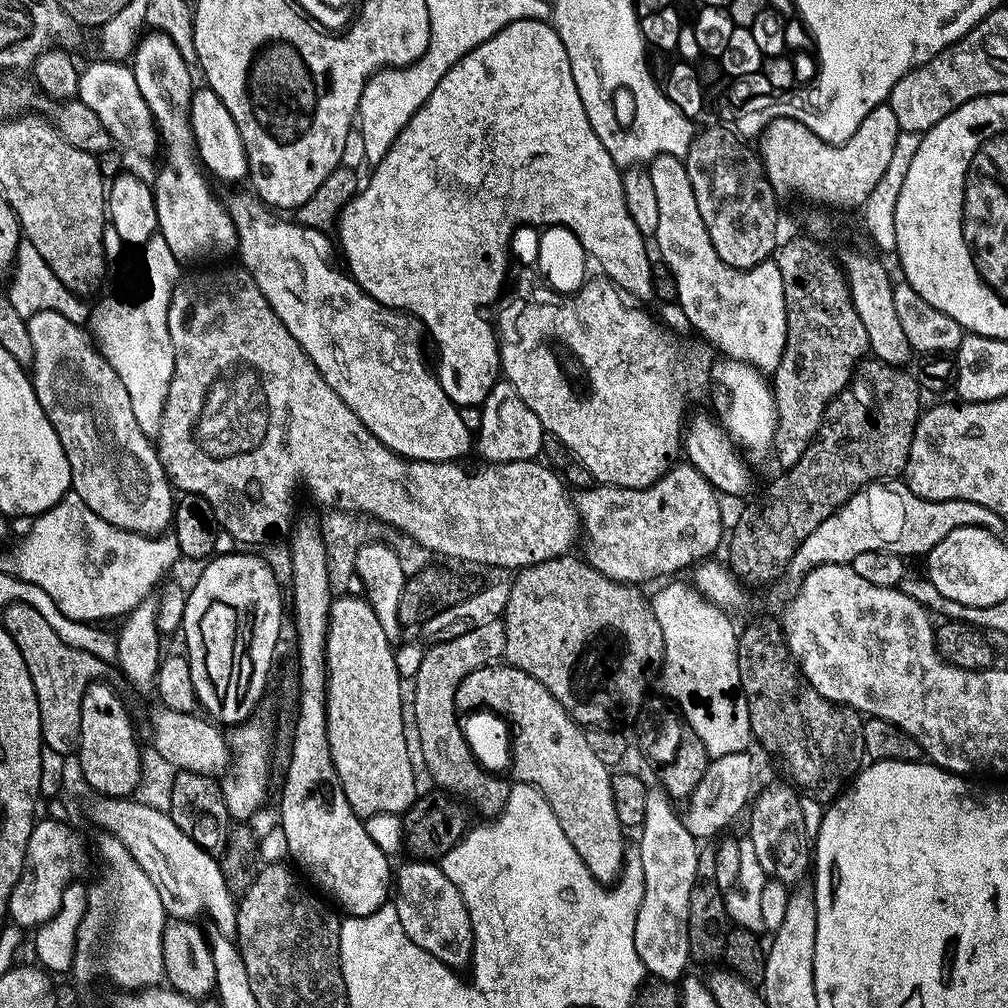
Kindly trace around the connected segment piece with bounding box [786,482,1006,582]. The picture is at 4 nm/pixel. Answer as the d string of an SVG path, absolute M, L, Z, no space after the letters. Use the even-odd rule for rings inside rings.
M877 482L855 492L837 512L830 514L830 518L818 526L818 530L814 530L814 534L810 534L810 538L806 538L806 542L802 542L802 546L798 546L794 558L788 563L787 575L800 582L812 568L823 564L851 564L865 550L886 550L905 558L923 557L955 528L974 526L997 534L1005 531L1002 518L986 510L986 506L978 506L978 502L923 500L907 486L891 488L890 485Z

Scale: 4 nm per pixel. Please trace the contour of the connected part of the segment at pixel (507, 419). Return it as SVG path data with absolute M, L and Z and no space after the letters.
M497 379L479 412L480 433L479 430L475 433L474 448L477 453L480 451L481 461L505 464L515 460L534 460L541 455L546 429L542 422L538 422L538 414L518 398L507 380Z

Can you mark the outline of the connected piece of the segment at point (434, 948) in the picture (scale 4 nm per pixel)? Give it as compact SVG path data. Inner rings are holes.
M415 858L407 861L394 872L394 907L398 922L402 922L404 932L422 950L426 950L435 960L441 960L453 970L460 970L472 958L472 928L466 902L459 893L458 886L450 882L441 865Z

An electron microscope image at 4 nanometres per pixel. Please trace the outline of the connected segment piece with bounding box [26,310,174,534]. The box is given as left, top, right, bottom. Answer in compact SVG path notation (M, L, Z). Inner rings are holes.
M42 310L28 318L32 363L30 379L36 391L38 402L66 450L72 475L71 491L86 502L89 513L97 520L110 522L122 530L160 534L171 525L174 507L174 485L164 472L160 453L146 434L142 434L142 424L134 418L130 410L130 394L122 386L122 378L114 374L114 366L97 349L87 327L70 322L54 310Z

